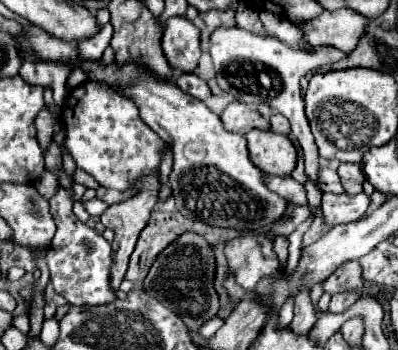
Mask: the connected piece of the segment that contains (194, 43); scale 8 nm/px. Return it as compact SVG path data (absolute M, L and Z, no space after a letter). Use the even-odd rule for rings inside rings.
M185 17L167 19L161 49L175 71L193 73L201 57L199 29Z

